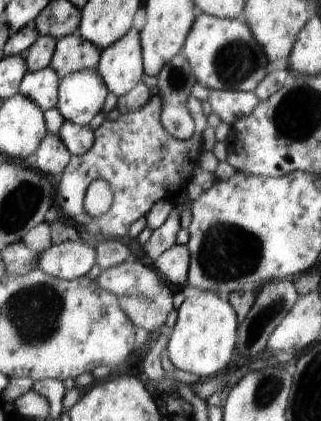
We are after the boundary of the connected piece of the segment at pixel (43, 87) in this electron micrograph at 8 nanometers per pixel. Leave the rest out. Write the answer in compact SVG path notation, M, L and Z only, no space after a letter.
M47 67L41 71L29 70L20 91L25 97L31 97L45 112L58 107L61 84L61 73L55 67Z

